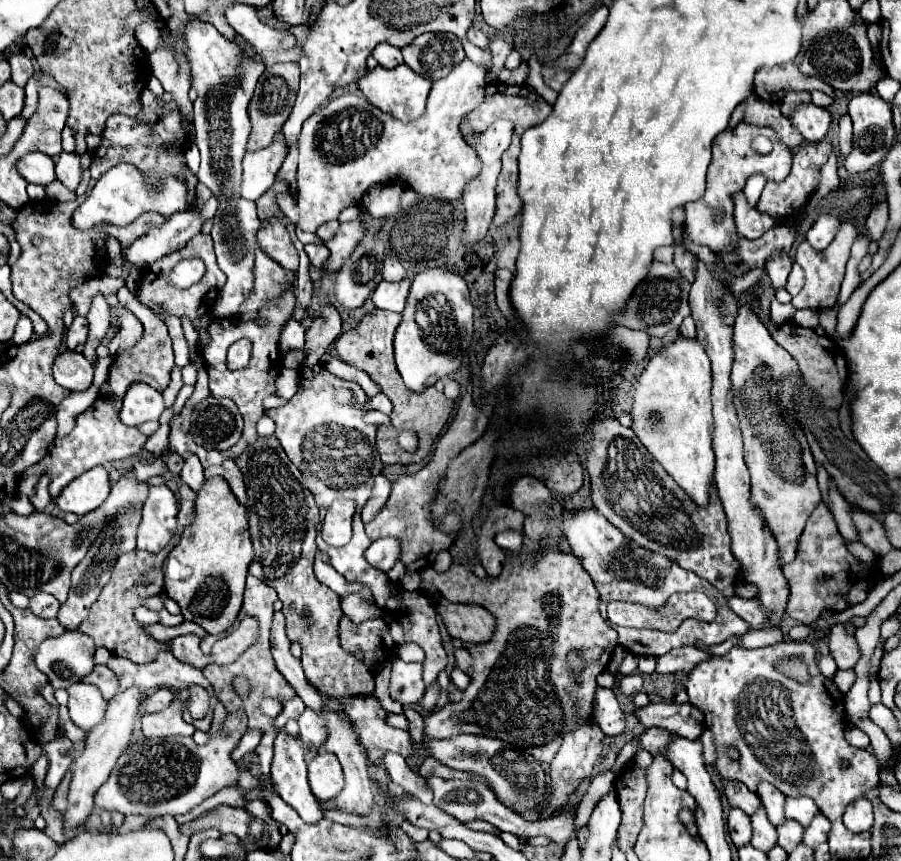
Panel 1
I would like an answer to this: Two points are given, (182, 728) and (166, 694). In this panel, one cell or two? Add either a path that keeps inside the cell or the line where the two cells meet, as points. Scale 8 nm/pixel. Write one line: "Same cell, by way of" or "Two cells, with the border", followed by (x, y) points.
Two cells, with the border (143, 713), (158, 713), (159, 711), (162, 711), (163, 709), (169, 707), (169, 705), (174, 700)

